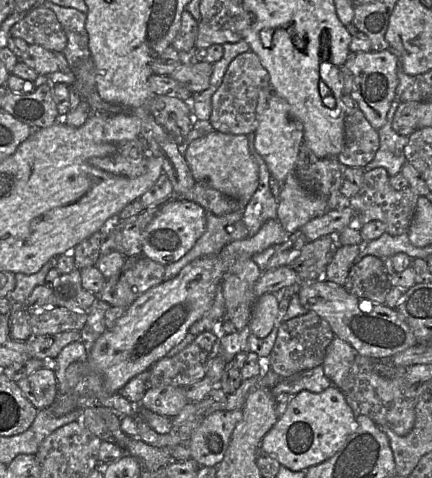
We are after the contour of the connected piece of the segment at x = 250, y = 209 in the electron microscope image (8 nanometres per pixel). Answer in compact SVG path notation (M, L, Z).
M250 133L247 136L250 154L259 167L258 187L248 204L244 207L242 218L249 236L253 236L266 221L277 218L278 201L269 185L271 175L268 167L263 158L255 151L255 134Z

